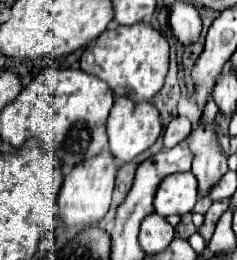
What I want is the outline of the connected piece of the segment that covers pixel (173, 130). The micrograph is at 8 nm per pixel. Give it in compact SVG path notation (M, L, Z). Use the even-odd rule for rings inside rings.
M176 116L164 130L164 148L170 150L176 144L180 144L180 140L186 140L190 134L190 120L184 116Z

